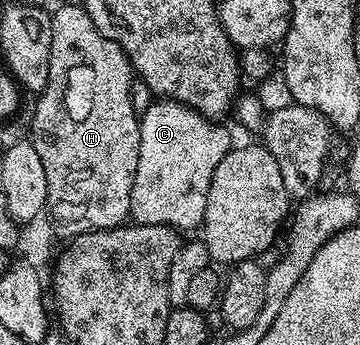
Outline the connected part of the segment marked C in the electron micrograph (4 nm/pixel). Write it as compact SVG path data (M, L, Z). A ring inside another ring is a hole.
M156 99L140 117L140 150L134 187L130 191L130 217L137 225L168 225L174 230L199 230L204 223L207 192L223 157L234 148L234 141L224 123L213 123L196 109L171 99Z

